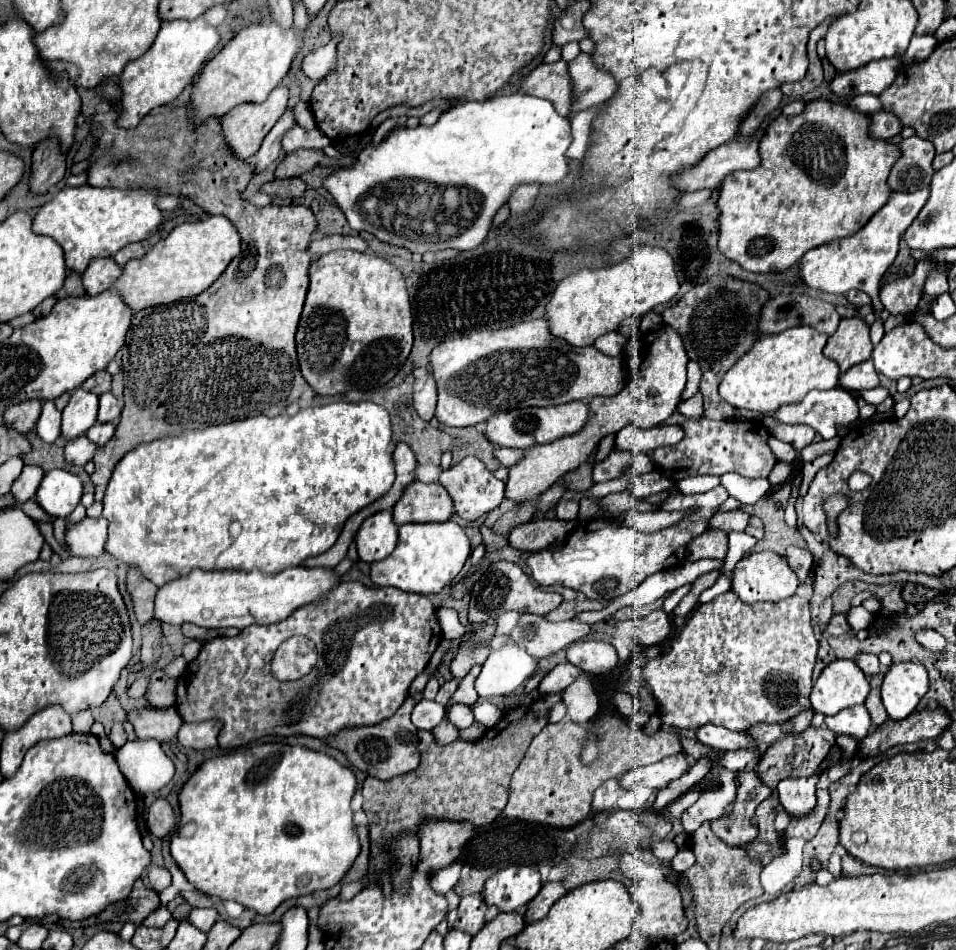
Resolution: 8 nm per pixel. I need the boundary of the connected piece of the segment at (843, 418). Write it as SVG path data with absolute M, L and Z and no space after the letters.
M831 388L831 390L813 390L809 392L803 402L797 404L785 404L781 408L777 408L773 414L773 418L787 422L787 424L807 424L813 426L825 440L835 438L841 426L849 426L851 422L855 422L859 418L859 408L857 408L857 398L855 394L847 392L845 388Z

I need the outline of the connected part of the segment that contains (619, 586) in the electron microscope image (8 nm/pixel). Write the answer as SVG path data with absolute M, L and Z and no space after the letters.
M719 484L709 492L703 494L669 494L661 504L659 510L665 512L685 512L683 518L655 534L643 534L619 520L599 518L579 526L561 550L539 550L527 558L527 566L531 566L531 576L541 586L565 586L577 592L583 592L589 600L611 602L617 596L623 596L635 588L639 588L649 576L671 570L687 562L687 544L693 542L697 536L709 530L709 520L719 510L719 506L727 500L727 490Z

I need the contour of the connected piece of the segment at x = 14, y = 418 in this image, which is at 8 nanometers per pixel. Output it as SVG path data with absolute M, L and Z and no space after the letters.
M35 398L33 400L23 400L19 404L13 404L3 414L5 424L15 428L15 430L19 430L21 434L25 434L37 424L37 420L41 416L41 408L43 408L43 400L35 400Z

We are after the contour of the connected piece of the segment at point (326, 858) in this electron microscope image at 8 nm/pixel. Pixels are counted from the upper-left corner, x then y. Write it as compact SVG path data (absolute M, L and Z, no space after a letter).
M259 744L205 760L179 792L181 824L171 838L171 856L187 880L207 896L237 900L259 914L271 914L289 898L327 890L343 880L361 852L351 800L357 778L333 756L303 746Z

